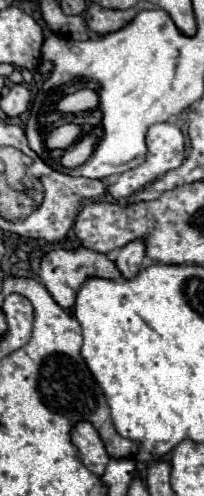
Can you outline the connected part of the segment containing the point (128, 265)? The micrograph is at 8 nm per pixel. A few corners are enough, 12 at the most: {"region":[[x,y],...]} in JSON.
{"region":[[143,240],[119,250],[115,266],[129,280],[145,258]]}

